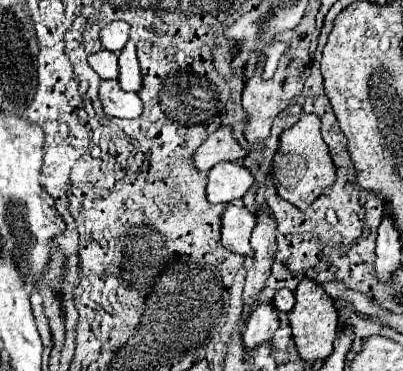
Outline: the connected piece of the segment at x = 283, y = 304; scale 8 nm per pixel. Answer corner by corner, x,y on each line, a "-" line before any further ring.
278,289
274,293
274,305
278,311
290,311
294,307
294,293
290,289

